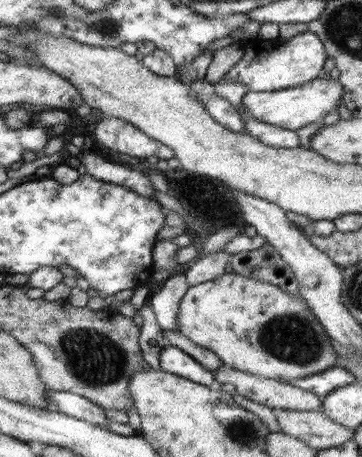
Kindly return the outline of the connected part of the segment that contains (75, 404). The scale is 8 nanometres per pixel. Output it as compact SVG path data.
M50 389L46 391L46 398L49 400L50 411L61 412L72 418L77 418L108 430L106 421L108 418L104 413L104 408L90 402L87 398Z

